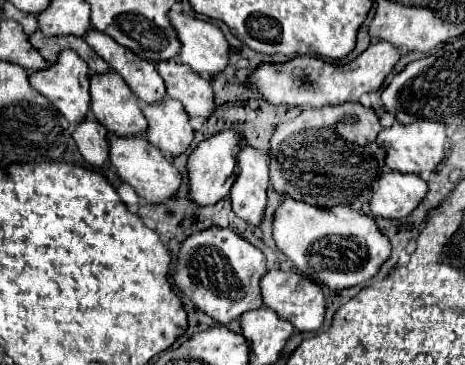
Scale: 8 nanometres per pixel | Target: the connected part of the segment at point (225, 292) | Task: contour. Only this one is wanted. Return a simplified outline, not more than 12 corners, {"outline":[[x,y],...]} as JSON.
{"outline":[[211,225],[181,243],[173,283],[227,325],[261,307],[265,255]]}

